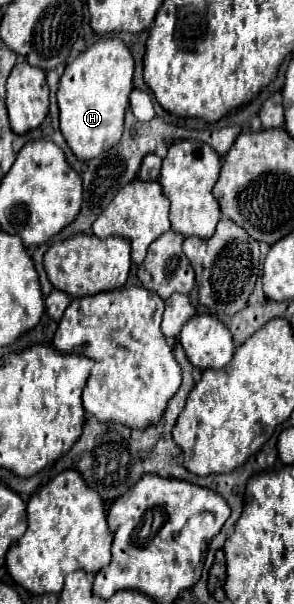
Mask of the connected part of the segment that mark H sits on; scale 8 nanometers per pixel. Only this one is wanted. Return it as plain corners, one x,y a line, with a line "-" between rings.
118,37
98,39
92,47
66,65
58,87
60,131
78,159
94,159
120,141
124,111
132,91
132,73
134,59

